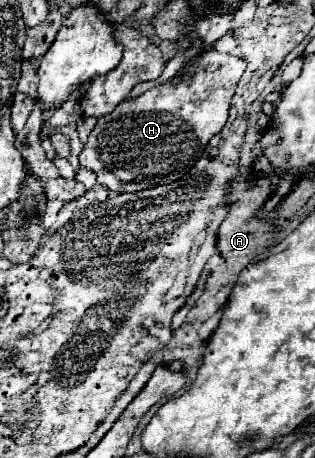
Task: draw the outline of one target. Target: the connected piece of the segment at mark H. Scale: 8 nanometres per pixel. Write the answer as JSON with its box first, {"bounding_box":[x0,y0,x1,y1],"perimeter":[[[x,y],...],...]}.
{"bounding_box":[80,49,246,193],"perimeter":[[[214,49],[200,55],[198,63],[200,65],[194,67],[194,73],[190,73],[178,85],[156,85],[136,99],[122,101],[112,113],[98,119],[88,137],[88,143],[80,153],[80,165],[92,169],[98,175],[100,185],[118,193],[138,193],[156,185],[172,183],[194,167],[194,163],[202,157],[208,141],[226,125],[230,99],[246,69],[246,61],[232,55],[222,55]]]}

